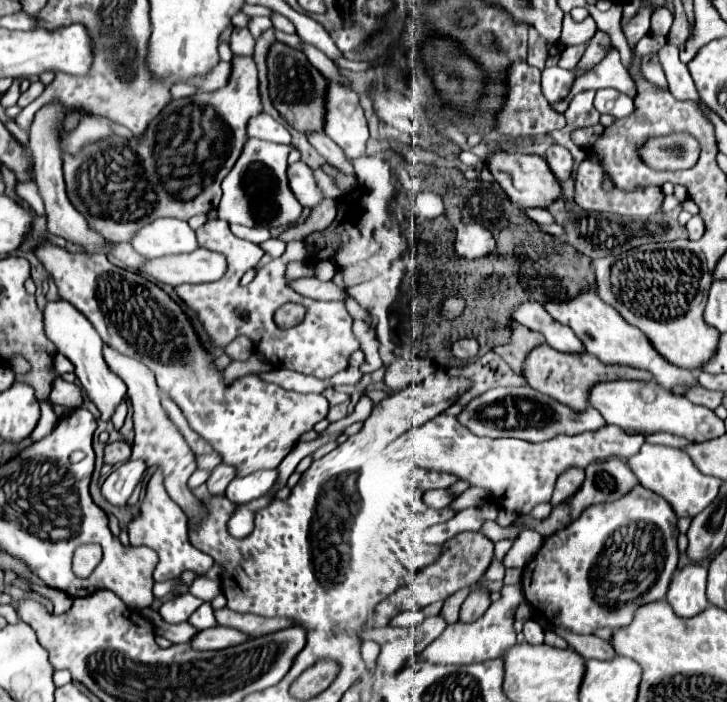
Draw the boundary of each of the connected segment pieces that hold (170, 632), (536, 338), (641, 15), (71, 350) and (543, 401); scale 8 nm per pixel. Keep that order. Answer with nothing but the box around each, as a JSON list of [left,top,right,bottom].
[[143,607,197,644],[493,324,545,364],[621,4,657,52],[43,300,127,420],[457,386,607,442]]

